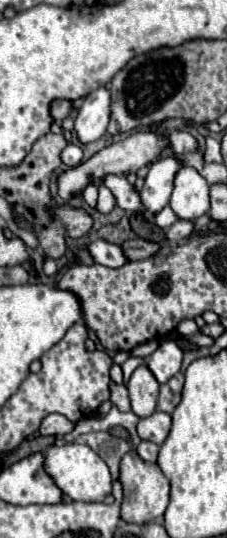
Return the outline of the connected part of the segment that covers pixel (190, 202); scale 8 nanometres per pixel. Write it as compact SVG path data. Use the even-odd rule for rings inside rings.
M183 164L177 170L169 206L183 220L195 220L209 212L209 184L195 168Z

